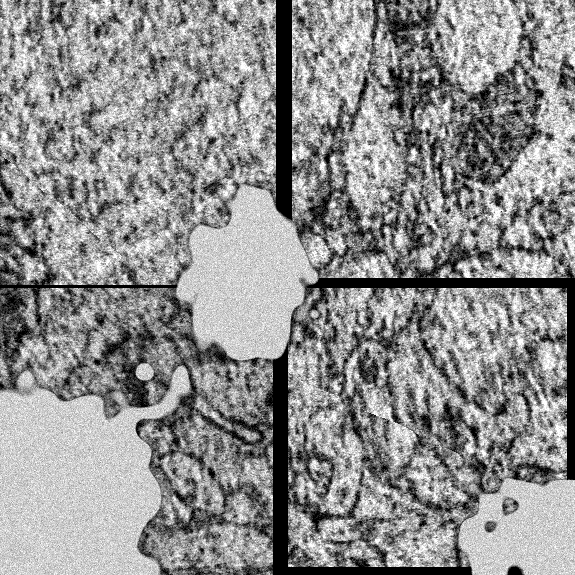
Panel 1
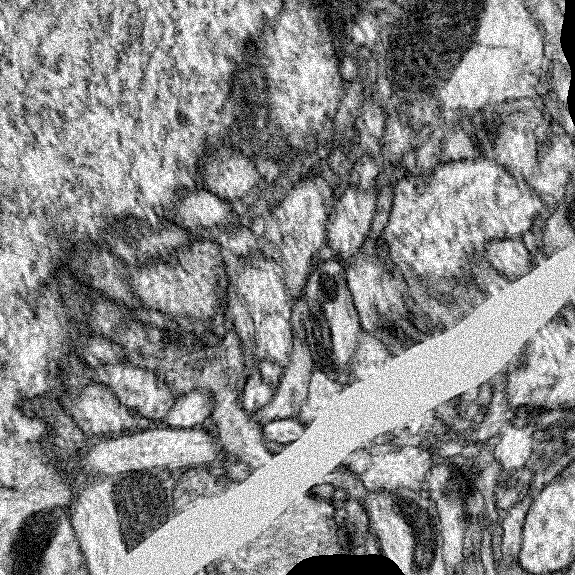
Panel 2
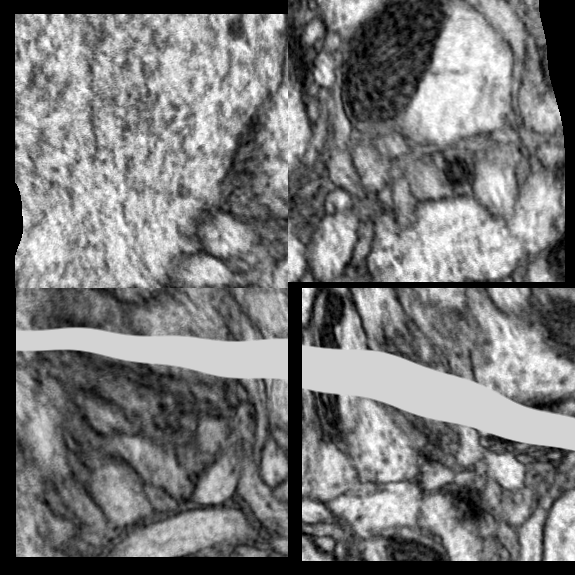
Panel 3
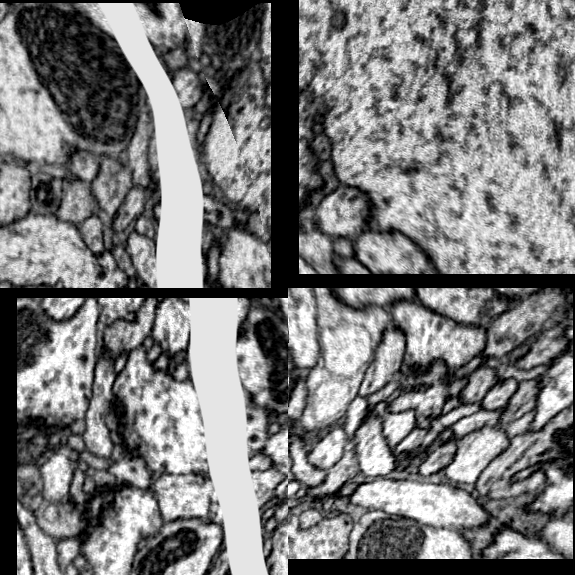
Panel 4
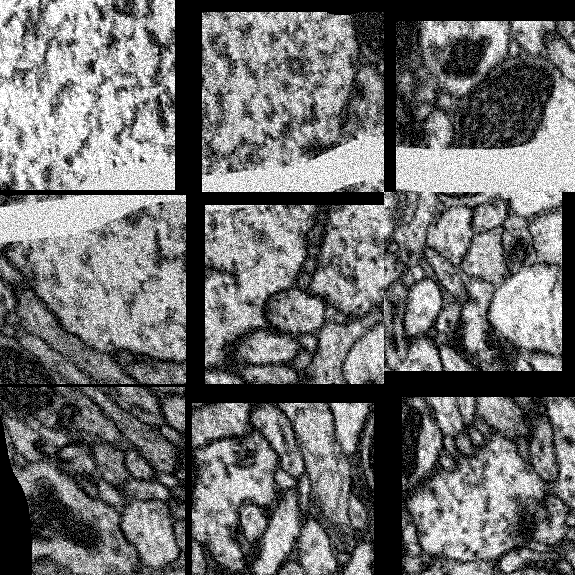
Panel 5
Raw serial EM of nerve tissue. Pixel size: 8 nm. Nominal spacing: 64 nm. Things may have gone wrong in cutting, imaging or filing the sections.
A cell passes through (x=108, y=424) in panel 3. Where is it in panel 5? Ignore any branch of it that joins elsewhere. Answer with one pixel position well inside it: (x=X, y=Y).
(x=140, y=470)

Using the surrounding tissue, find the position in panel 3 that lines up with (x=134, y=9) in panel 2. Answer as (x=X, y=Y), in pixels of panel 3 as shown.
(x=143, y=93)

